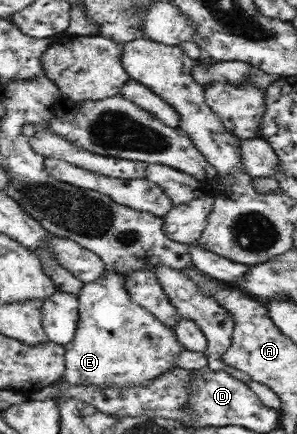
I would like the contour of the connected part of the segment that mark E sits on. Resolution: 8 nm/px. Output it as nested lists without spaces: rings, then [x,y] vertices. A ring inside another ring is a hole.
[[[105,269],[100,277],[86,282],[77,293],[79,299],[79,319],[76,335],[66,344],[66,371],[61,378],[70,384],[90,385],[129,384],[151,380],[164,370],[174,366],[174,356],[183,349],[174,332],[161,327],[161,323],[145,309],[133,302],[128,292],[128,273],[118,269]]]

